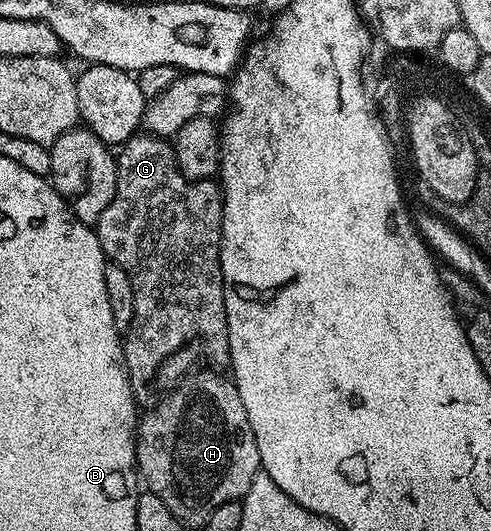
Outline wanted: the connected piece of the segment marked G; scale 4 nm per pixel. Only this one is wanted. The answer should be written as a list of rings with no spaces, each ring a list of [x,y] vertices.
[[[132,135],[118,148],[115,172],[115,196],[105,213],[101,213],[97,234],[104,255],[129,273],[129,285],[133,285],[135,312],[131,327],[122,336],[123,365],[131,378],[136,400],[143,401],[150,395],[158,396],[159,387],[170,388],[182,371],[190,372],[196,366],[194,363],[198,359],[223,365],[231,362],[224,281],[219,268],[223,193],[215,179],[187,179],[182,175],[175,160],[174,146],[162,135]]]

